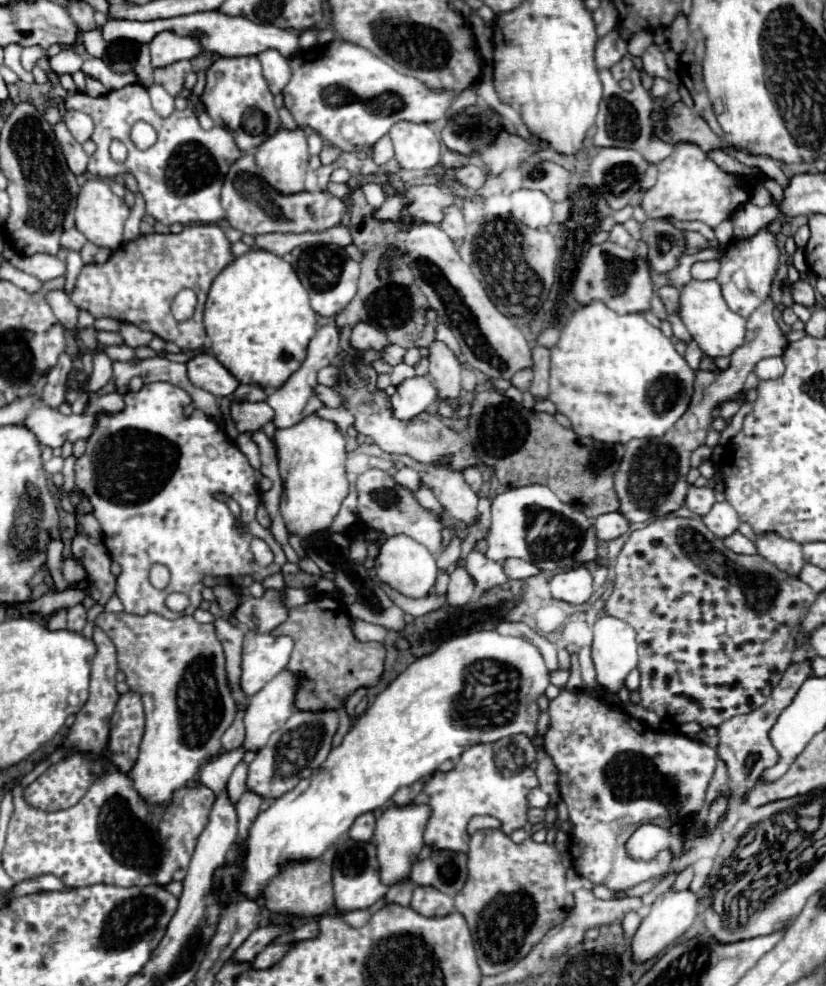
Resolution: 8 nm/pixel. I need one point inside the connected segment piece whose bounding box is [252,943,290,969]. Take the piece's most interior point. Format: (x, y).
(272, 953)

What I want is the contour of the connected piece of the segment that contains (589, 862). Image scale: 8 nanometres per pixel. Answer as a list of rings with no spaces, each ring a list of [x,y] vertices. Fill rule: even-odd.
[[[562,691],[550,701],[550,729],[544,737],[544,749],[554,759],[560,771],[560,795],[568,805],[568,817],[574,823],[570,855],[574,859],[574,869],[590,879],[594,885],[604,885],[612,891],[622,891],[638,883],[650,881],[654,877],[664,877],[674,861],[672,851],[662,851],[656,859],[636,861],[626,851],[626,841],[632,831],[644,823],[656,823],[670,827],[684,819],[694,819],[706,799],[706,789],[714,777],[716,751],[710,745],[698,743],[680,733],[664,733],[650,729],[630,717],[620,707],[592,697],[586,691]]]

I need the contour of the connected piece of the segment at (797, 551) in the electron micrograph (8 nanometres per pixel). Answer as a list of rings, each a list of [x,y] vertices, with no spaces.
[[[776,533],[758,535],[756,547],[764,559],[768,559],[778,569],[782,569],[790,575],[798,575],[802,565],[804,565],[802,545],[792,541],[792,539],[784,539],[782,535],[776,535]]]

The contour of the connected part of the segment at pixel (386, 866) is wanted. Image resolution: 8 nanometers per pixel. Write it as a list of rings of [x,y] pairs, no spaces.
[[[392,805],[388,807],[376,821],[374,841],[378,847],[378,863],[380,863],[380,879],[388,885],[394,885],[396,881],[410,875],[410,867],[416,861],[416,855],[424,847],[424,829],[428,819],[432,817],[430,805]]]

